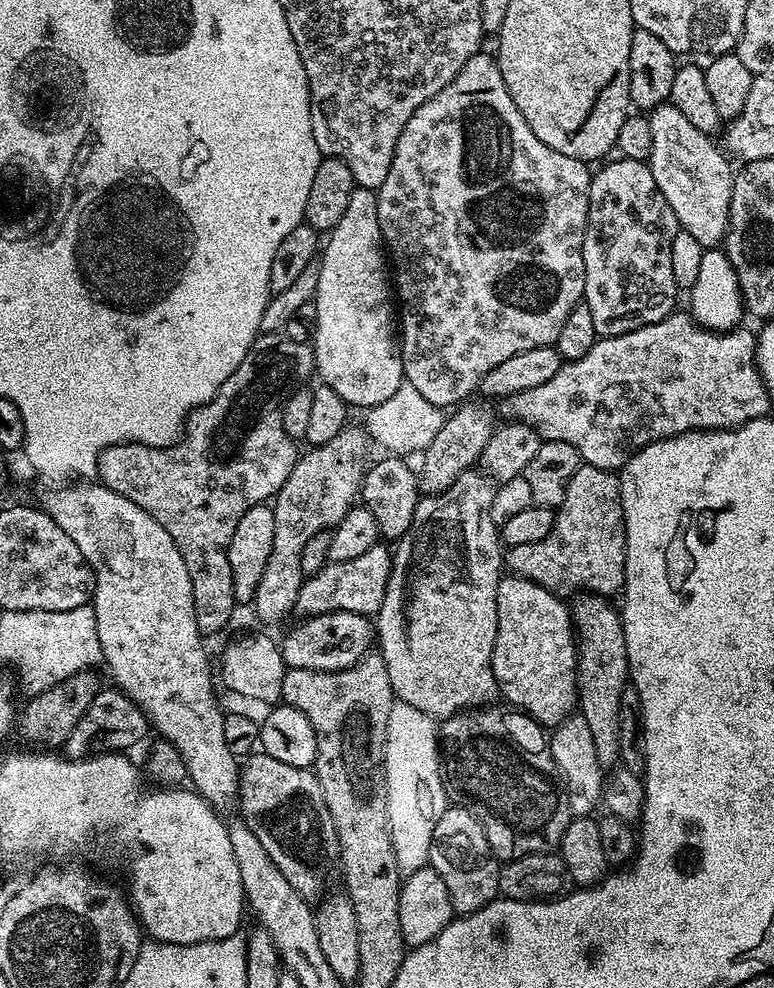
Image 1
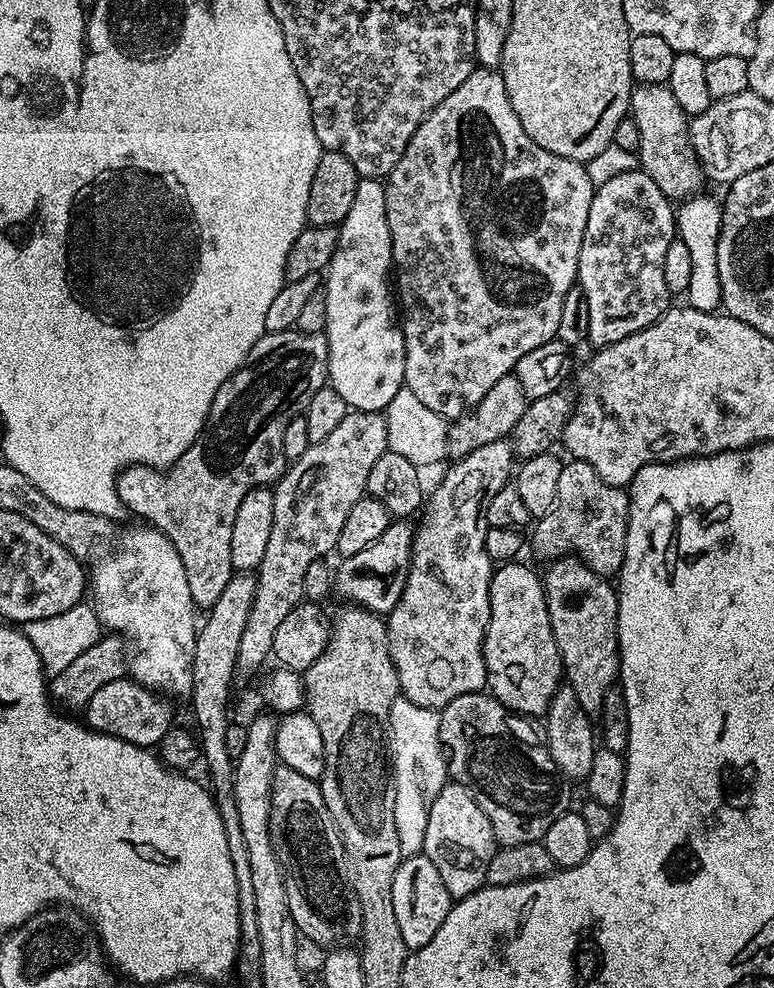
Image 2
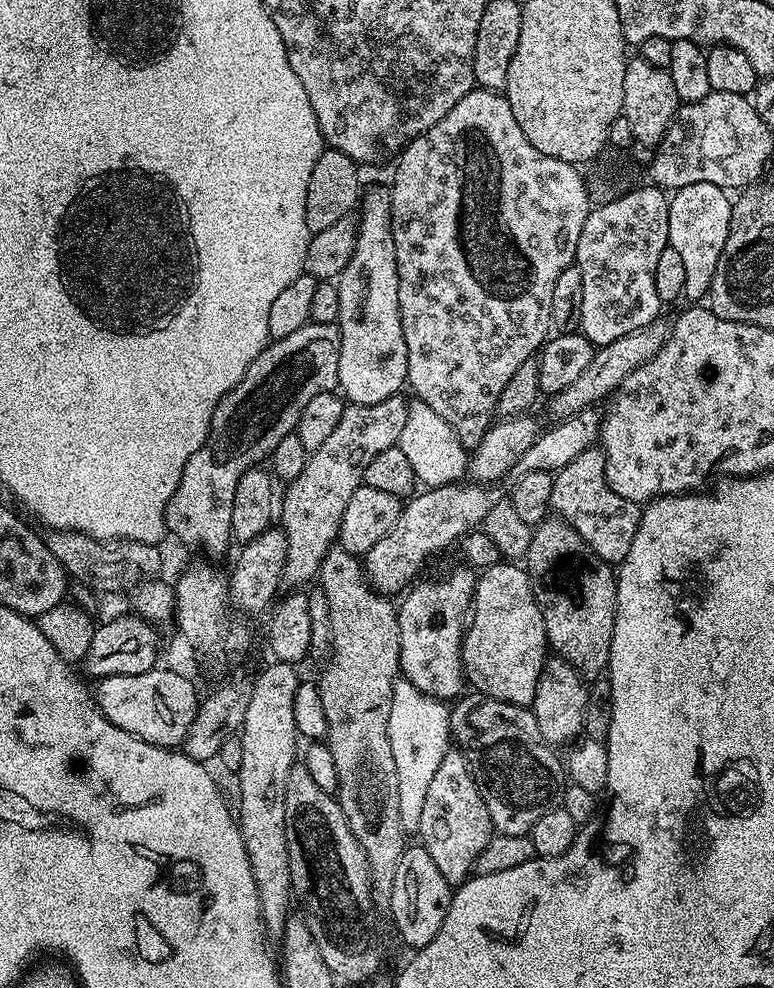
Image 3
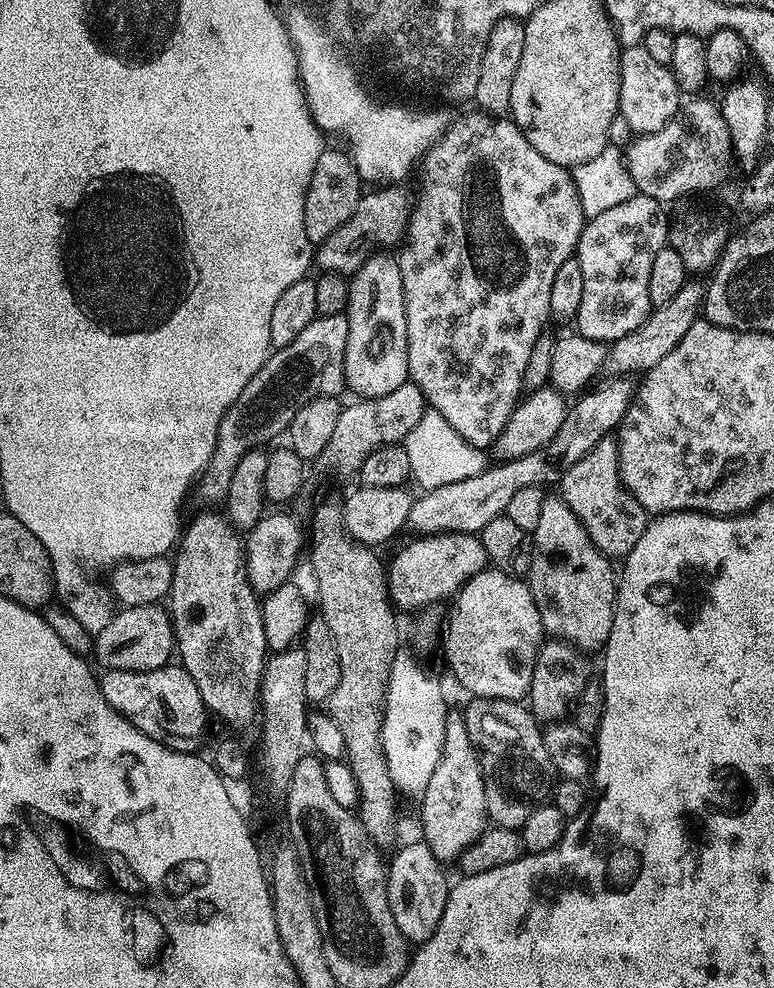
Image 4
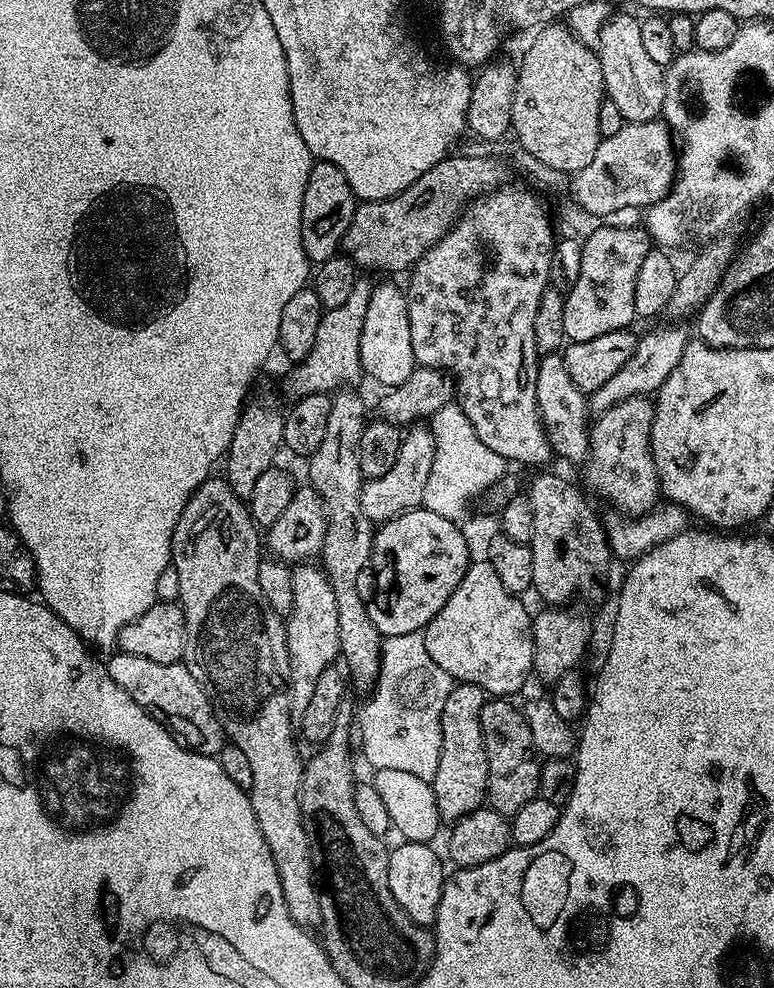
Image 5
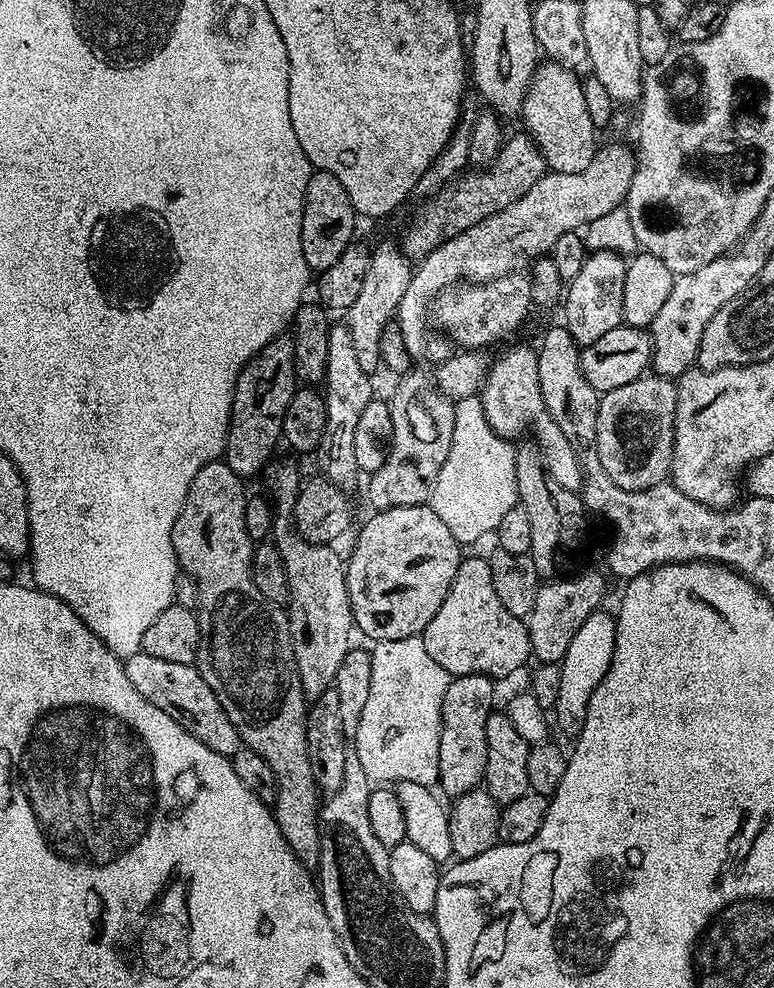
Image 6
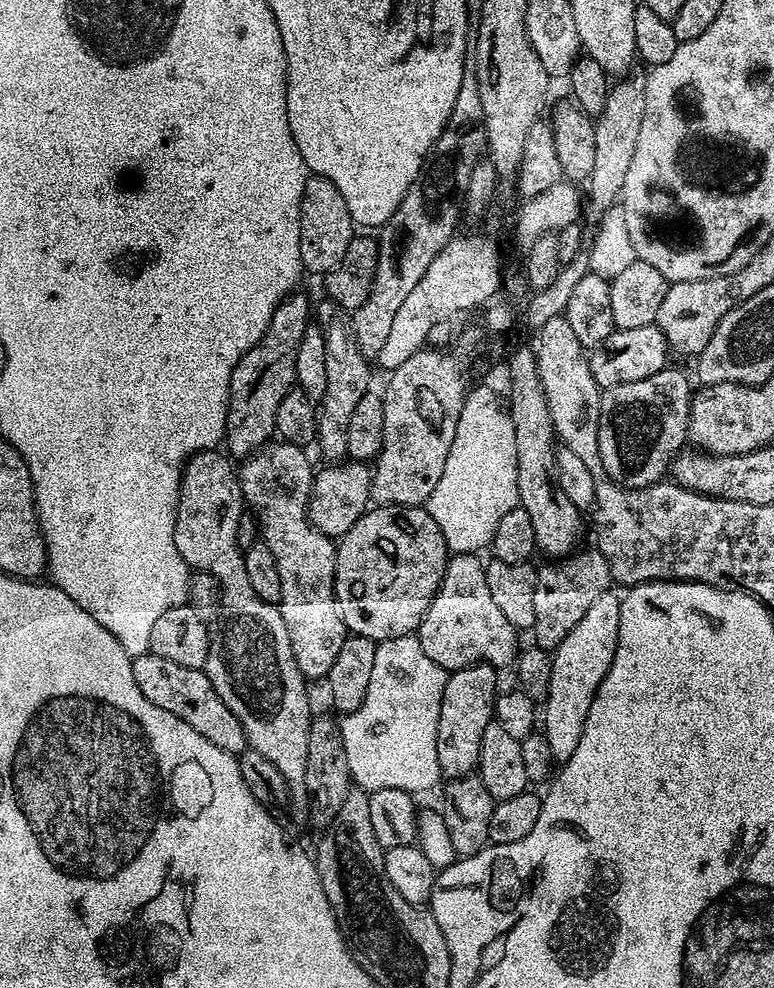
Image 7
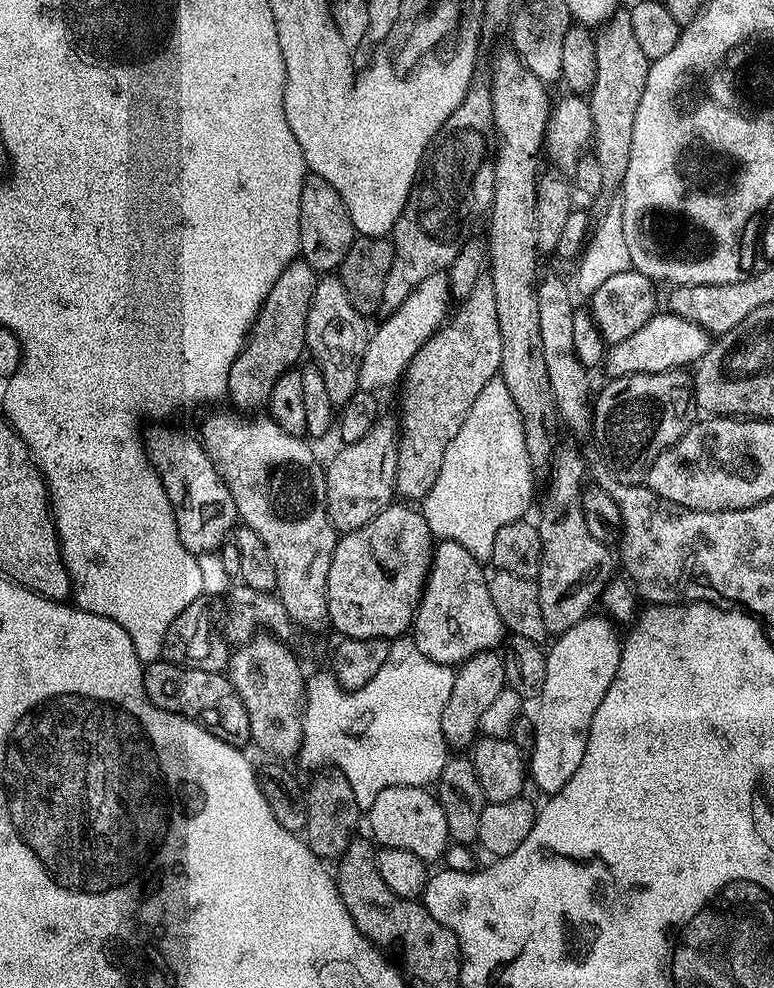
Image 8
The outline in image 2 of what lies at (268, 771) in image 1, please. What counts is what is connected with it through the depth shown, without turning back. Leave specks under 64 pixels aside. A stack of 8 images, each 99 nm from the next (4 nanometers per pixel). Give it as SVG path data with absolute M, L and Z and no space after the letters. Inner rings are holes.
M277 767L276 777L272 780L270 834L274 850L284 867L284 885L297 933L305 941L321 944L324 950L355 941L362 930L362 906L352 885L352 870L348 866L344 839L336 829L334 818L330 818L330 810L326 810L317 781L306 778L306 774L298 774L298 770Z

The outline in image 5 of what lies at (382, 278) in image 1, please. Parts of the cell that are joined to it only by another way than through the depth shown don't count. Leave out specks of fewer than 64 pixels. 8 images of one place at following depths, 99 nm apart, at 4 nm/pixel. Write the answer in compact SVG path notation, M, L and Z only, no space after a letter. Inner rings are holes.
M377 283L370 294L370 306L366 306L366 318L362 322L360 343L360 371L365 377L384 384L385 389L396 388L412 369L417 367L414 346L410 346L410 314L408 298L403 287L396 284Z

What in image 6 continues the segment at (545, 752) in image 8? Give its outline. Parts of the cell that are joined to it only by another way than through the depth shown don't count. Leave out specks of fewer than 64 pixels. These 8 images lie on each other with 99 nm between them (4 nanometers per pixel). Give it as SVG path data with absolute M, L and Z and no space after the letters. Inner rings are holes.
M597 610L592 612L582 626L578 626L578 634L570 641L570 650L566 650L560 661L562 670L562 686L559 687L558 702L554 709L554 724L561 728L569 738L580 735L586 722L586 710L590 706L590 694L598 690L598 682L610 670L610 662L616 645L616 617L610 611Z

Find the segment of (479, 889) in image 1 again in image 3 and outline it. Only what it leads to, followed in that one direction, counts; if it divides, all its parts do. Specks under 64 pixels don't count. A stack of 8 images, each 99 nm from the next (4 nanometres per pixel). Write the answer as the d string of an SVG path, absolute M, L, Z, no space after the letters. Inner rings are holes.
M449 750L426 790L426 803L422 806L422 822L418 833L419 843L430 854L430 858L434 858L434 866L442 870L442 878L446 878L450 885L459 886L473 875L474 862L492 841L493 835L490 810L486 810L486 802L482 802L482 794L468 769L464 753Z

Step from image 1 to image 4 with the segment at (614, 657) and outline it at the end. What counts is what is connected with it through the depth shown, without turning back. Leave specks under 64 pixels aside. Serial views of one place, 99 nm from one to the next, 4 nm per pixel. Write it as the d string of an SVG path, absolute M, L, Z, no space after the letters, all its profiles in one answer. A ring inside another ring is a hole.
M556 494L545 495L542 511L538 517L538 526L530 535L532 537L532 565L528 571L526 583L538 606L538 614L542 618L545 633L552 638L567 640L588 654L592 654L595 648L596 651L603 649L610 634L610 626L614 622L616 609L618 576L615 571L612 573L613 561L597 550L590 534L574 514L574 510Z

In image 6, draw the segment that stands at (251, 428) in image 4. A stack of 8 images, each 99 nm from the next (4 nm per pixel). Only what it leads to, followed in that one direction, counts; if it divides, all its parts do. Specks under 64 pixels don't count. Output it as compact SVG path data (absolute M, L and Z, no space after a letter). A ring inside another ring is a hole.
M399 243L380 244L371 249L371 254L370 266L366 270L366 276L362 278L362 290L359 291L354 306L350 306L346 313L346 323L359 351L362 370L369 374L375 373L376 367L381 367L380 339L384 337L386 325L395 317L402 302L402 294L406 294L406 286L410 286L414 271Z

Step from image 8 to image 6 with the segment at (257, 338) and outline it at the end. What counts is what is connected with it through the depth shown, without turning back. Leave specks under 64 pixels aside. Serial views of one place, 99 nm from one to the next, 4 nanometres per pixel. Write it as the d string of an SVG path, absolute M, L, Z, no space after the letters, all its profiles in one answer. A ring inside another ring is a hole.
M291 335L275 336L264 349L238 374L232 395L232 413L228 419L228 437L224 443L224 463L241 478L249 478L255 472L263 473L273 459L272 451L282 440L286 406L296 393L298 381L293 368L294 346Z

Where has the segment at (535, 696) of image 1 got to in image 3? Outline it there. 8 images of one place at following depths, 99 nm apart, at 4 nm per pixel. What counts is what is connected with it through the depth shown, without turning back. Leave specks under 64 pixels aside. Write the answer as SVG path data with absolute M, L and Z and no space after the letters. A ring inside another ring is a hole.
M501 562L483 569L476 578L472 611L460 647L465 681L475 691L495 700L528 706L549 656L542 610L534 598L527 571L516 562Z

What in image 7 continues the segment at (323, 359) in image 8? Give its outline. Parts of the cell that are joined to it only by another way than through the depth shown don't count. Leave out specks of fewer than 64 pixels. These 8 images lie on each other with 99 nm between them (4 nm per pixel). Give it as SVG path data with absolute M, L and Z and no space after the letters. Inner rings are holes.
M325 299L320 308L318 327L324 332L326 342L326 394L318 401L318 445L325 461L340 462L348 456L346 426L358 402L370 390L368 368L370 362L360 353L356 333L352 331L349 313L339 308L333 300Z

